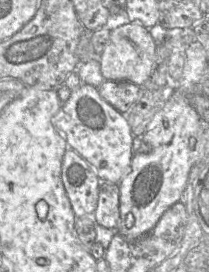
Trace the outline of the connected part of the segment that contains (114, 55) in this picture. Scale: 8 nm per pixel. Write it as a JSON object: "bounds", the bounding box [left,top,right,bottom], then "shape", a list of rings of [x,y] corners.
{"bounds":[100,21,156,86],"shape":[[[136,21],[115,26],[111,29],[110,39],[100,55],[101,73],[105,80],[126,81],[142,86],[151,75],[156,57],[156,44],[146,27]]]}

